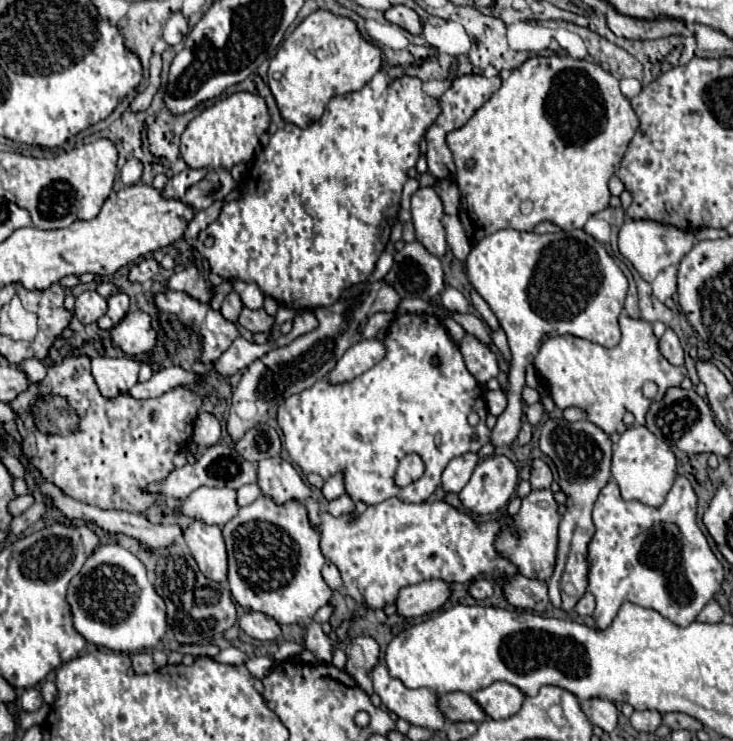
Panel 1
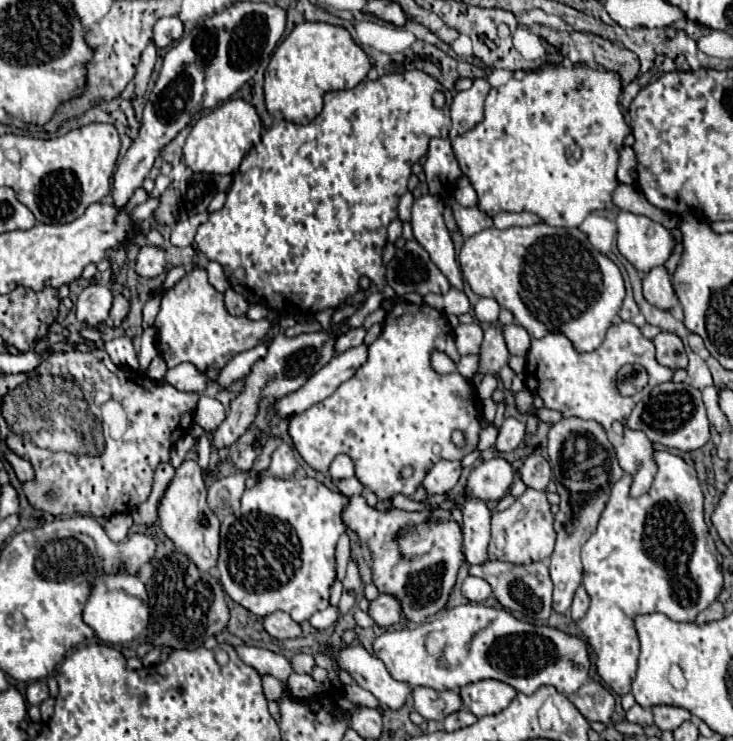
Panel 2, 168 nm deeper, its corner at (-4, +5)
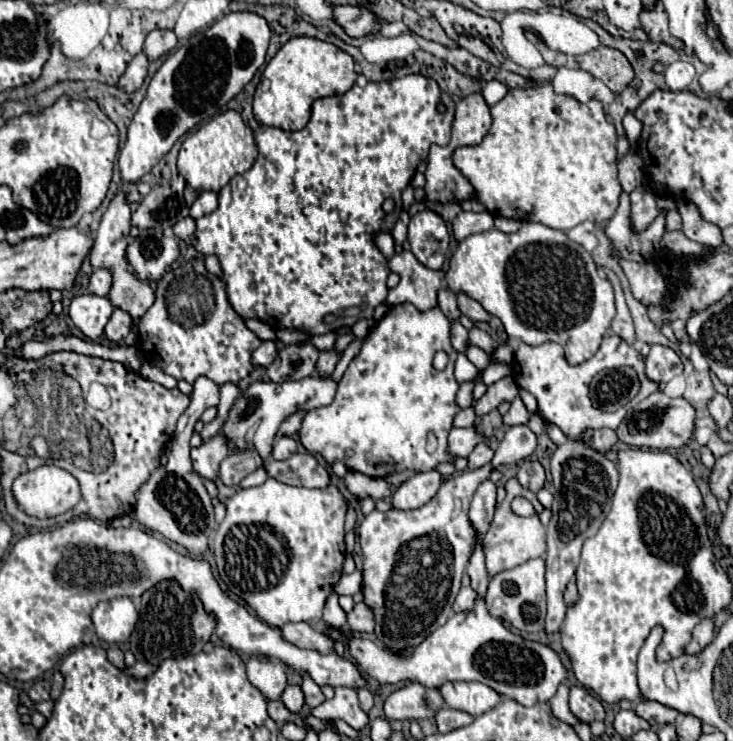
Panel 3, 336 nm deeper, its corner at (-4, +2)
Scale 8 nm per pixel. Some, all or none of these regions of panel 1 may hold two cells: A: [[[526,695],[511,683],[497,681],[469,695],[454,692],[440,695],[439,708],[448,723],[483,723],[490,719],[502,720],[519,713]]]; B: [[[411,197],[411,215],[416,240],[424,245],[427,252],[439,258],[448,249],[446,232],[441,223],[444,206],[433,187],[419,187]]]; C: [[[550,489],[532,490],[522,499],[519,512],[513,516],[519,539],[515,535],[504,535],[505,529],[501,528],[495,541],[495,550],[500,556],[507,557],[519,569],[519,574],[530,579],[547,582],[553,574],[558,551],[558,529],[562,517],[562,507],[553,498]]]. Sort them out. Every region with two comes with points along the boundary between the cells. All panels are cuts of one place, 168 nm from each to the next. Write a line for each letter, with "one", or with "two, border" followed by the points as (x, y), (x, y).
A: two, border (472, 695), (472, 698), (490, 718)
B: one
C: one

